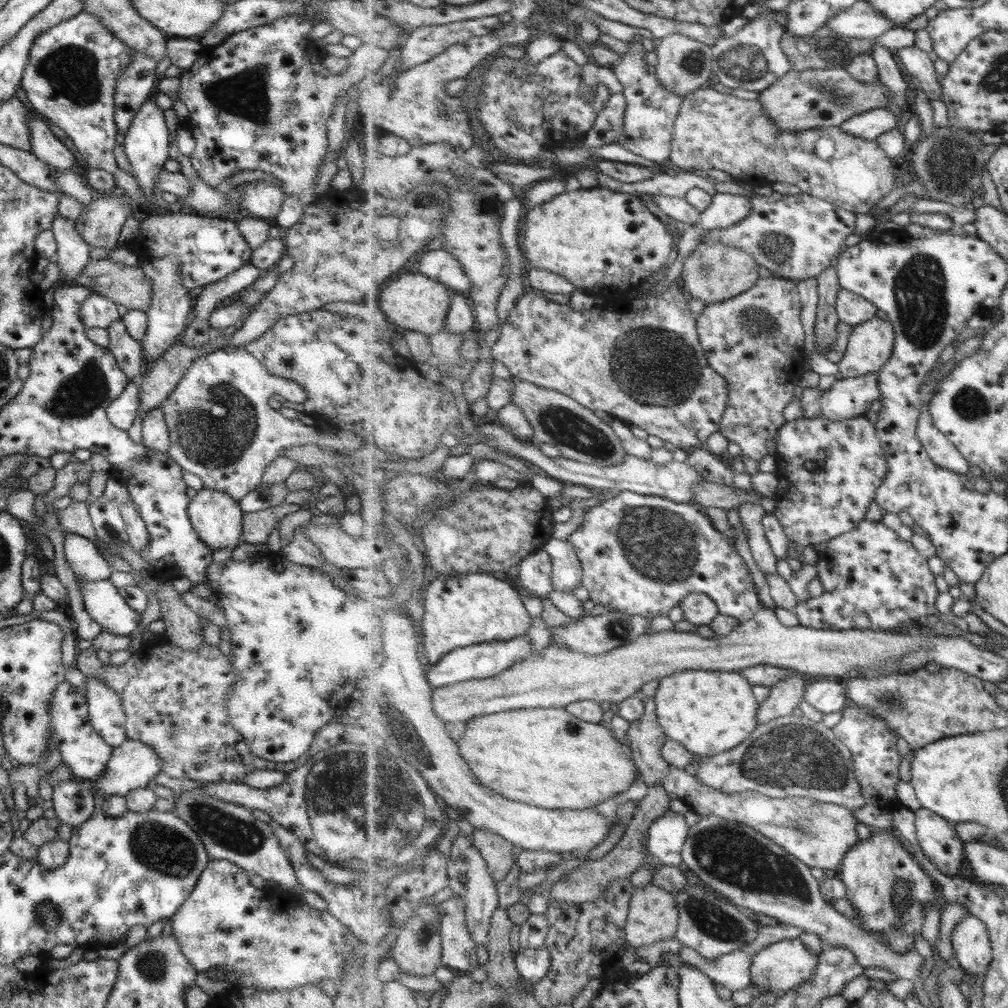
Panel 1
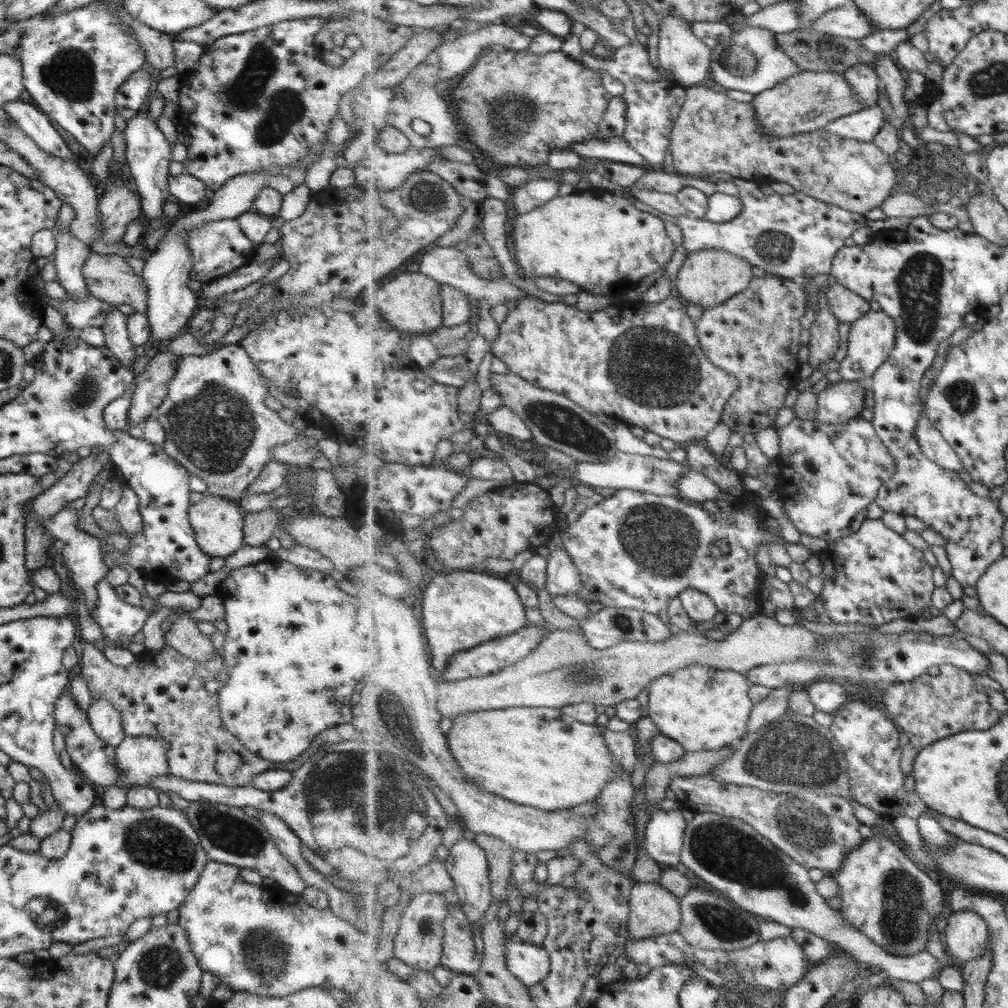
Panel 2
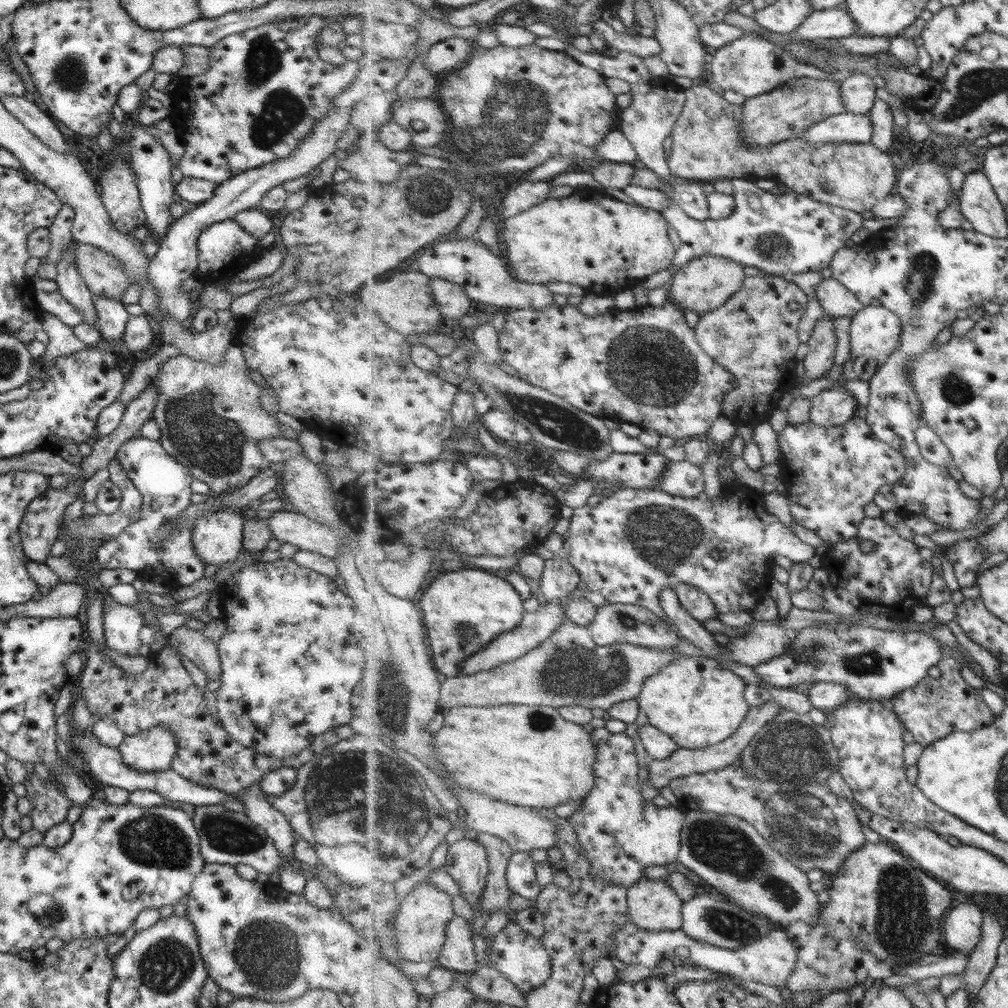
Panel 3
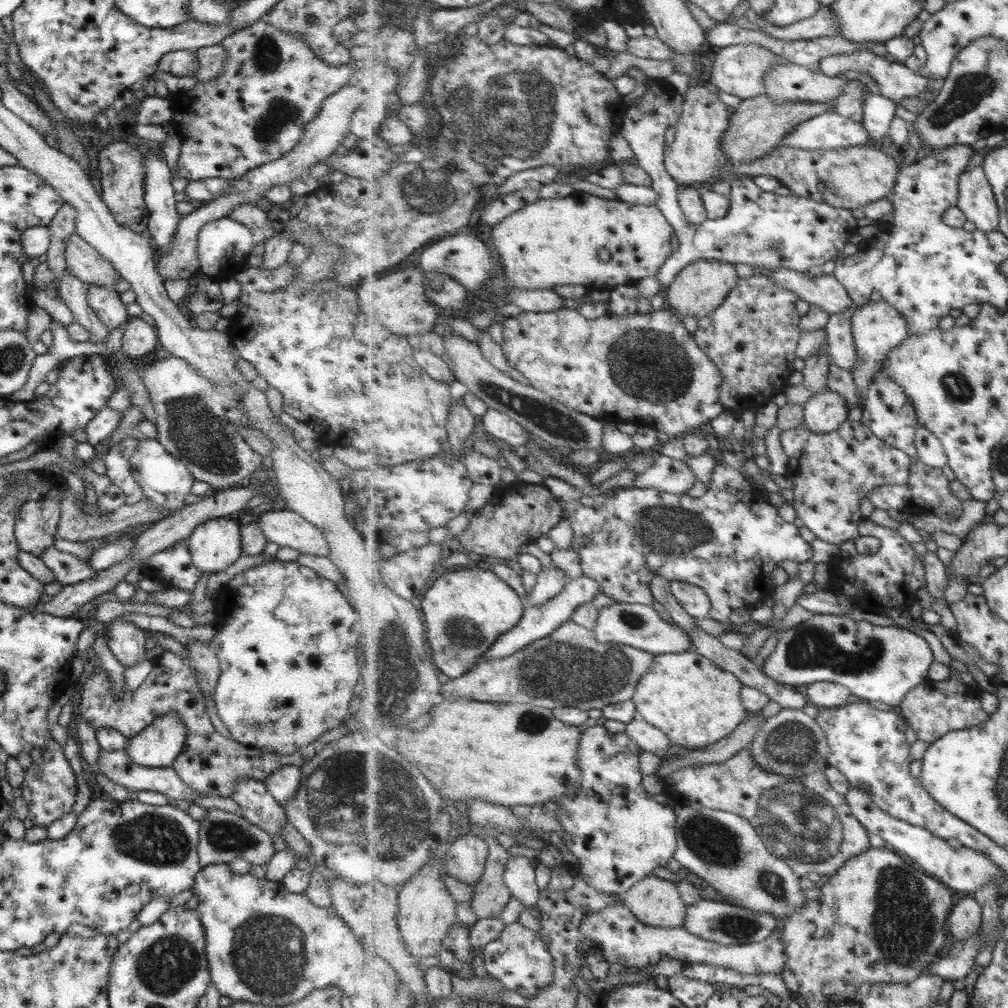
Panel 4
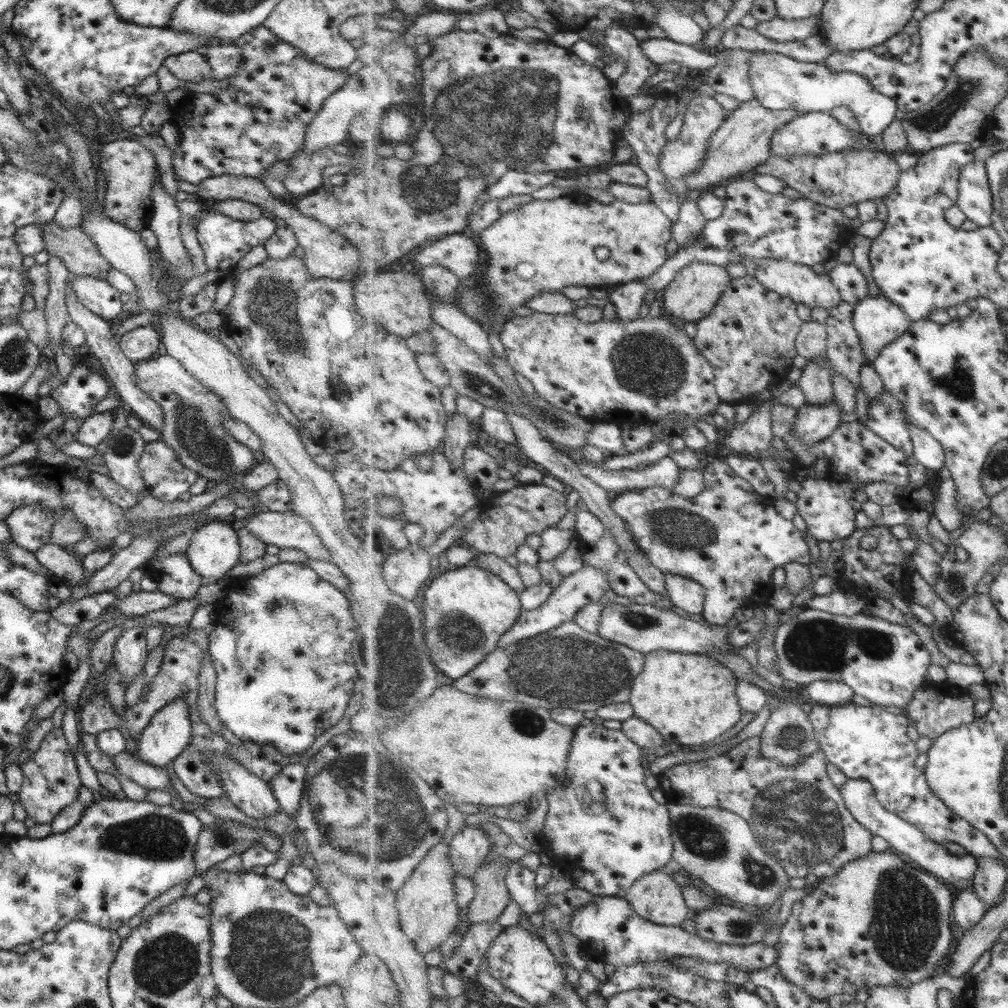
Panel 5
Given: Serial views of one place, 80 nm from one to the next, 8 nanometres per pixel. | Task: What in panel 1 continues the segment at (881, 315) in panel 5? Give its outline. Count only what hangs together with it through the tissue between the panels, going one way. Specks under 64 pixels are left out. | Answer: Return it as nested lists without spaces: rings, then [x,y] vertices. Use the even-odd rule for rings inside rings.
[[[878,317],[853,327],[846,353],[838,364],[843,379],[879,373],[892,357],[896,331],[892,322]]]

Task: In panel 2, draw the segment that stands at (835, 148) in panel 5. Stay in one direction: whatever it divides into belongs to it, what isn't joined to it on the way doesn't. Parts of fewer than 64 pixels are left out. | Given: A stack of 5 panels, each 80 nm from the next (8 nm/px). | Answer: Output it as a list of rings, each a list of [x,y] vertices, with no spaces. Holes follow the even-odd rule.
[[[879,106],[872,107],[839,118],[835,123],[829,124],[829,127],[825,127],[825,130],[821,130],[815,135],[820,137],[823,137],[823,135],[837,136],[861,142],[874,142],[874,138],[877,137],[881,128],[885,125],[885,114],[883,114],[883,110]]]

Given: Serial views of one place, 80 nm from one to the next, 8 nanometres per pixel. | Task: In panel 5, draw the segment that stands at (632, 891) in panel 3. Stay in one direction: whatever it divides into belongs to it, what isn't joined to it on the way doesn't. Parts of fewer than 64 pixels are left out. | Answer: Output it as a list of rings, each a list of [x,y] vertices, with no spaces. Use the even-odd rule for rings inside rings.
[[[663,868],[641,877],[629,889],[625,898],[631,903],[637,914],[649,919],[651,922],[664,924],[665,926],[681,927],[688,918],[692,918],[695,915],[695,911],[689,908],[688,902],[685,900],[684,891],[680,883]]]

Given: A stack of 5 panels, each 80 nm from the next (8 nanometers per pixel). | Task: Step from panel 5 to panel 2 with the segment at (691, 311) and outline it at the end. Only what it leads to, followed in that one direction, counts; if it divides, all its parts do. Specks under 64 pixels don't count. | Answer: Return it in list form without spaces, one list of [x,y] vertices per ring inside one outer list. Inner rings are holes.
[[[700,250],[692,252],[686,258],[673,288],[687,301],[698,304],[705,310],[723,305],[725,301],[748,289],[753,277],[753,265],[743,257],[724,250]]]

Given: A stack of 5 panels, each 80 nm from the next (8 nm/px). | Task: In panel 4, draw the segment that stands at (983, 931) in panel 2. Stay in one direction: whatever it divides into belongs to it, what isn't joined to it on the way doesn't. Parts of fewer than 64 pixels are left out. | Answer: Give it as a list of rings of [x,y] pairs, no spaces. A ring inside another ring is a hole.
[[[959,896],[948,916],[947,931],[954,937],[955,942],[969,940],[982,928],[983,916],[981,903],[975,896]]]

